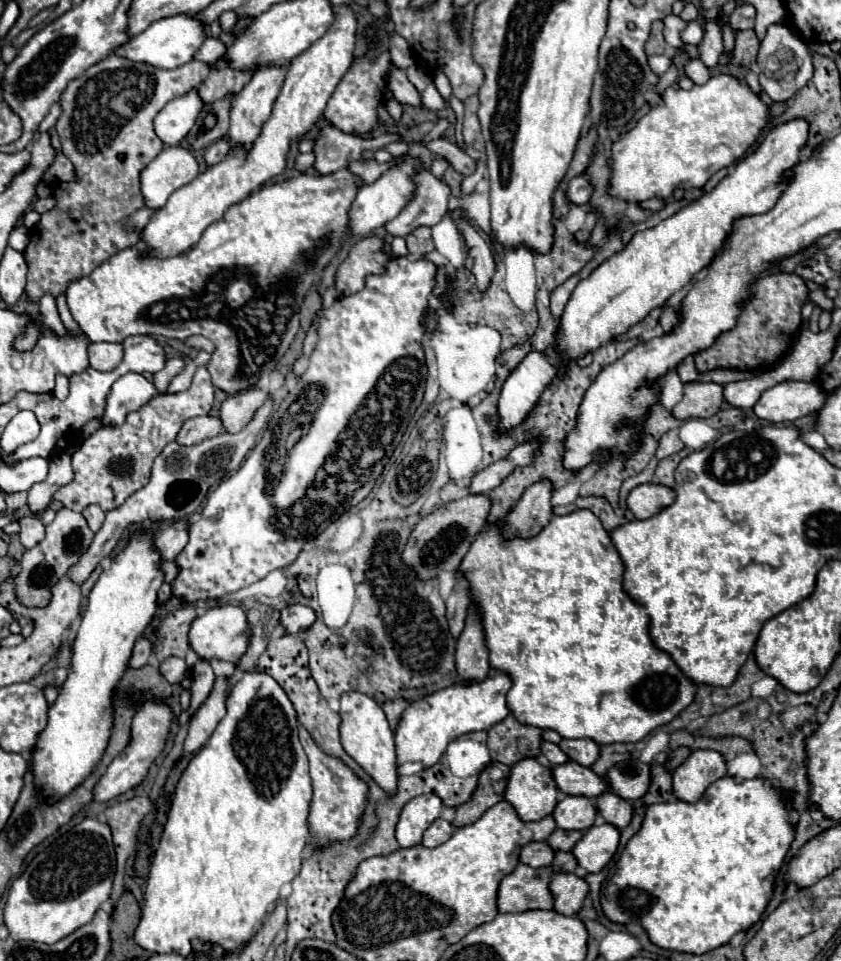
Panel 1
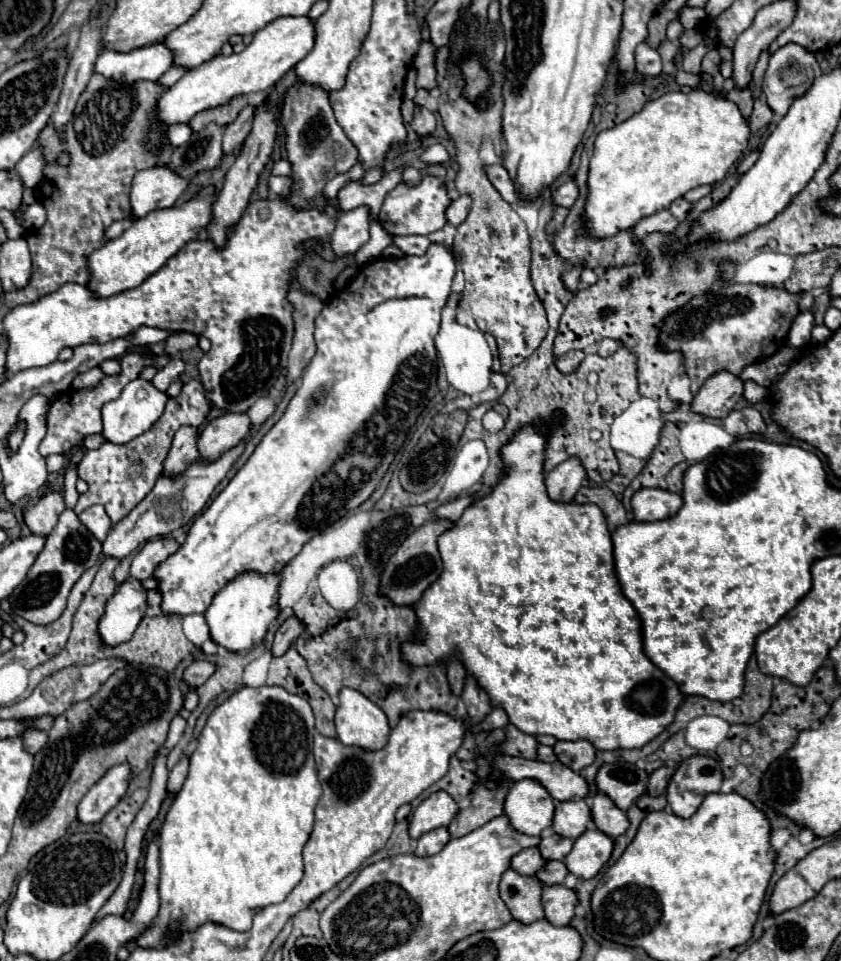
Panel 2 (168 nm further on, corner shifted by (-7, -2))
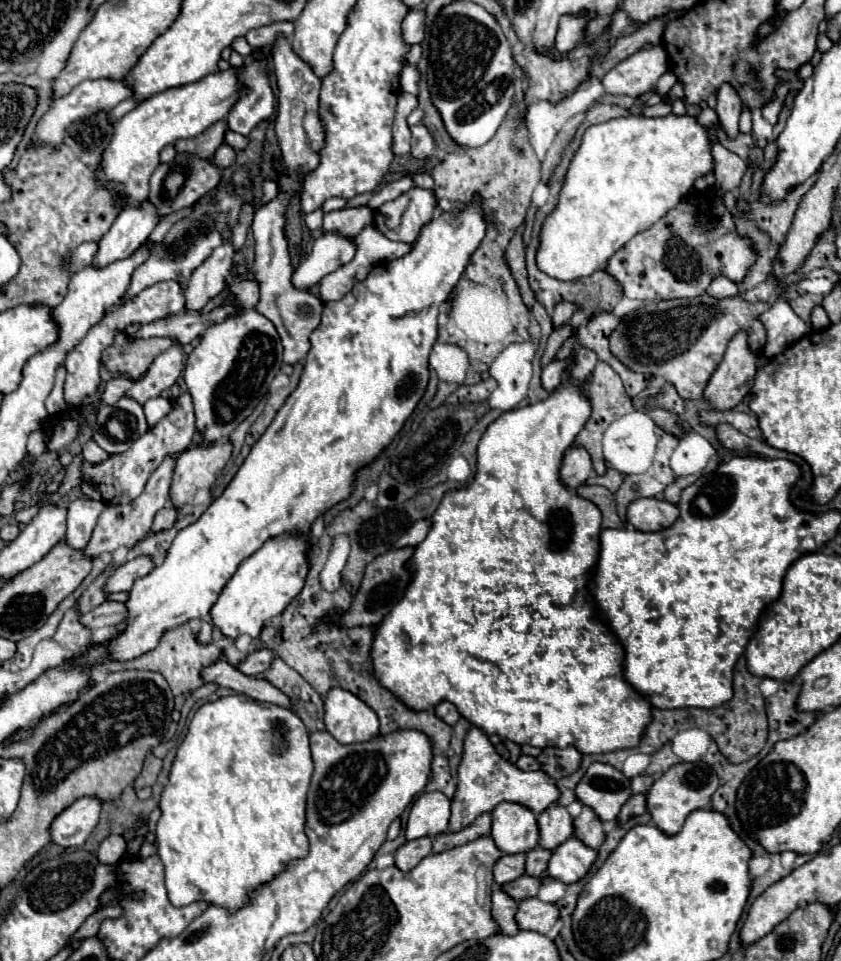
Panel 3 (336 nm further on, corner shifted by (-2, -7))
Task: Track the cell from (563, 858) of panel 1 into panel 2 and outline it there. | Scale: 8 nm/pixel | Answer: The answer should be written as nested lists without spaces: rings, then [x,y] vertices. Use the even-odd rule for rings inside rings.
[[[548,861],[538,873],[536,877],[544,883],[544,885],[556,885],[556,883],[562,883],[568,875],[568,867],[564,865],[564,861]]]

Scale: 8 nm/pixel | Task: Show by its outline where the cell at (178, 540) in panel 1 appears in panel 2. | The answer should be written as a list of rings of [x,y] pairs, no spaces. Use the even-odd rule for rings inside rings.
[[[164,537],[164,539],[154,539],[148,541],[142,551],[134,557],[132,567],[130,567],[130,577],[134,579],[148,579],[154,575],[156,567],[166,561],[172,553],[176,553],[180,549],[180,543],[174,537]]]

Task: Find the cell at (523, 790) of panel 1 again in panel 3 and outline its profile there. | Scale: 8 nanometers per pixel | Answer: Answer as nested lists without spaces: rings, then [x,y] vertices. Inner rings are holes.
[[[501,802],[493,812],[491,838],[503,854],[525,854],[539,842],[537,816],[519,804]]]

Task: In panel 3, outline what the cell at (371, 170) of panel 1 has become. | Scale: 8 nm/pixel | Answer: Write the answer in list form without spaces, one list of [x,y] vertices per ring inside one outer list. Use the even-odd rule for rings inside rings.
[[[367,206],[343,208],[325,214],[323,232],[339,232],[345,238],[353,238],[371,222],[373,222],[373,212]]]

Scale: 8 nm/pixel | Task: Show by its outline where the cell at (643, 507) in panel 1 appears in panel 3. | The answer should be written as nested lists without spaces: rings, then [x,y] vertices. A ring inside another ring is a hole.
[[[639,498],[627,508],[627,520],[641,532],[659,532],[679,518],[679,508],[667,500]]]

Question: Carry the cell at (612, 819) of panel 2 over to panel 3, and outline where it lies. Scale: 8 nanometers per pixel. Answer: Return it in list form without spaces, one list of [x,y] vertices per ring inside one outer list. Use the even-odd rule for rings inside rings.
[[[583,806],[581,814],[573,820],[573,836],[593,850],[597,850],[603,844],[605,840],[603,824],[589,806]]]

